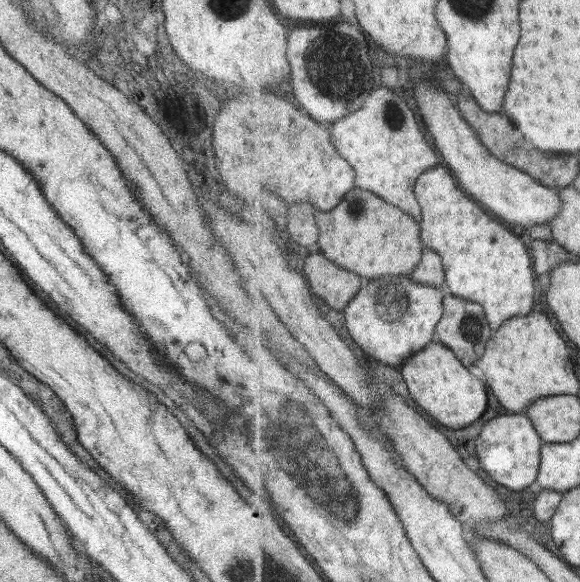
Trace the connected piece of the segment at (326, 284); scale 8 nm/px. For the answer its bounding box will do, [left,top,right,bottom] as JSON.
[305,250,368,310]

